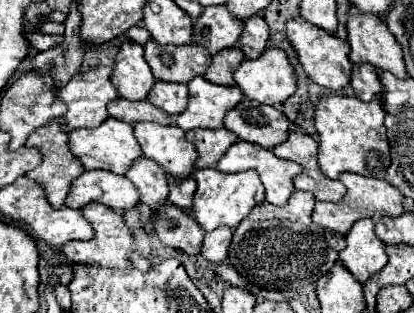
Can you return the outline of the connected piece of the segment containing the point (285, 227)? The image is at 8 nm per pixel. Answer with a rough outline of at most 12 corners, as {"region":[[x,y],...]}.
{"region":[[298,190],[240,222],[228,260],[258,288],[316,284],[346,240]]}

